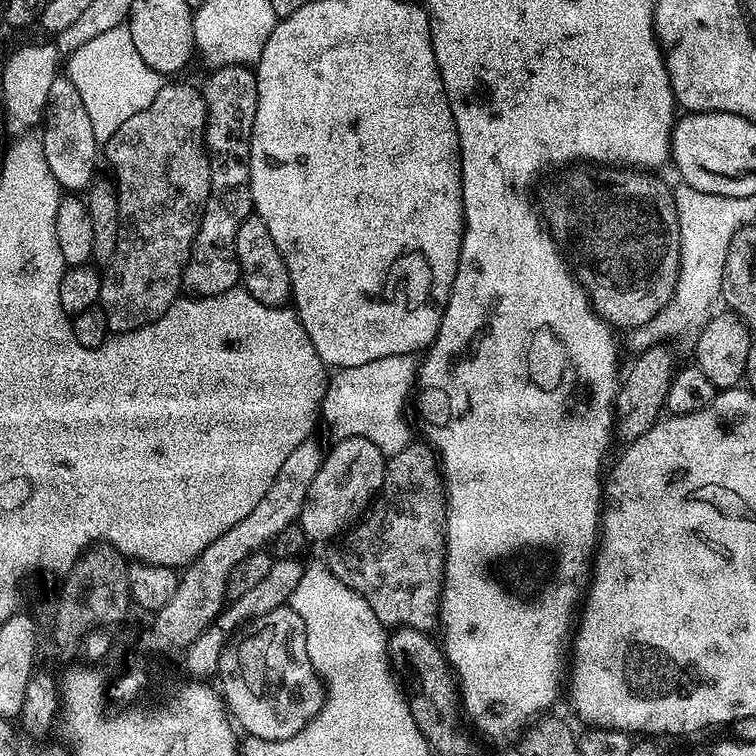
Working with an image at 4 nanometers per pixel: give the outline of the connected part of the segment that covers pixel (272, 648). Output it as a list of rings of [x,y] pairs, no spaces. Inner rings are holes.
[[[281,606],[270,610],[248,630],[248,636],[225,648],[220,659],[218,688],[227,711],[249,736],[294,738],[322,710],[326,697],[325,684],[314,670],[310,654],[306,654],[306,626],[291,606]]]

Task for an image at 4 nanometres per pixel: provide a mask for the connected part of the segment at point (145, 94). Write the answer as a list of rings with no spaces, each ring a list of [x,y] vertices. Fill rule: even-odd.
[[[126,26],[108,30],[74,50],[66,60],[66,78],[74,90],[82,94],[86,114],[90,122],[94,122],[97,142],[108,141],[126,118],[134,118],[138,110],[146,110],[162,86],[160,73],[150,70],[150,66],[142,62],[142,54],[138,54],[134,38],[130,38],[130,30]]]

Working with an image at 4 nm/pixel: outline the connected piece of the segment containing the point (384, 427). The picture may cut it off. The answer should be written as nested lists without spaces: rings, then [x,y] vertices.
[[[412,356],[374,358],[374,362],[365,362],[363,366],[333,371],[328,389],[324,391],[324,401],[320,403],[322,424],[328,427],[333,441],[357,436],[374,442],[374,446],[386,458],[398,454],[410,443],[403,408],[407,400],[409,403],[415,382]]]

